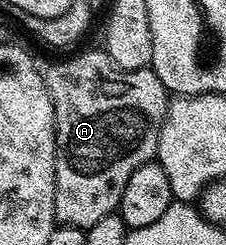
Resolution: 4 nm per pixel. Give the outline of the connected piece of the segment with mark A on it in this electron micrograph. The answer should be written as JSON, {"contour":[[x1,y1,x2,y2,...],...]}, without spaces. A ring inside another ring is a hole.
{"contour":[[103,50,80,52,43,69,46,90,54,106,56,123,56,189,54,214,57,225,88,229,98,218,113,215,120,207,122,190,138,166,156,160,160,127,168,113,170,93,151,67,123,72]]}

